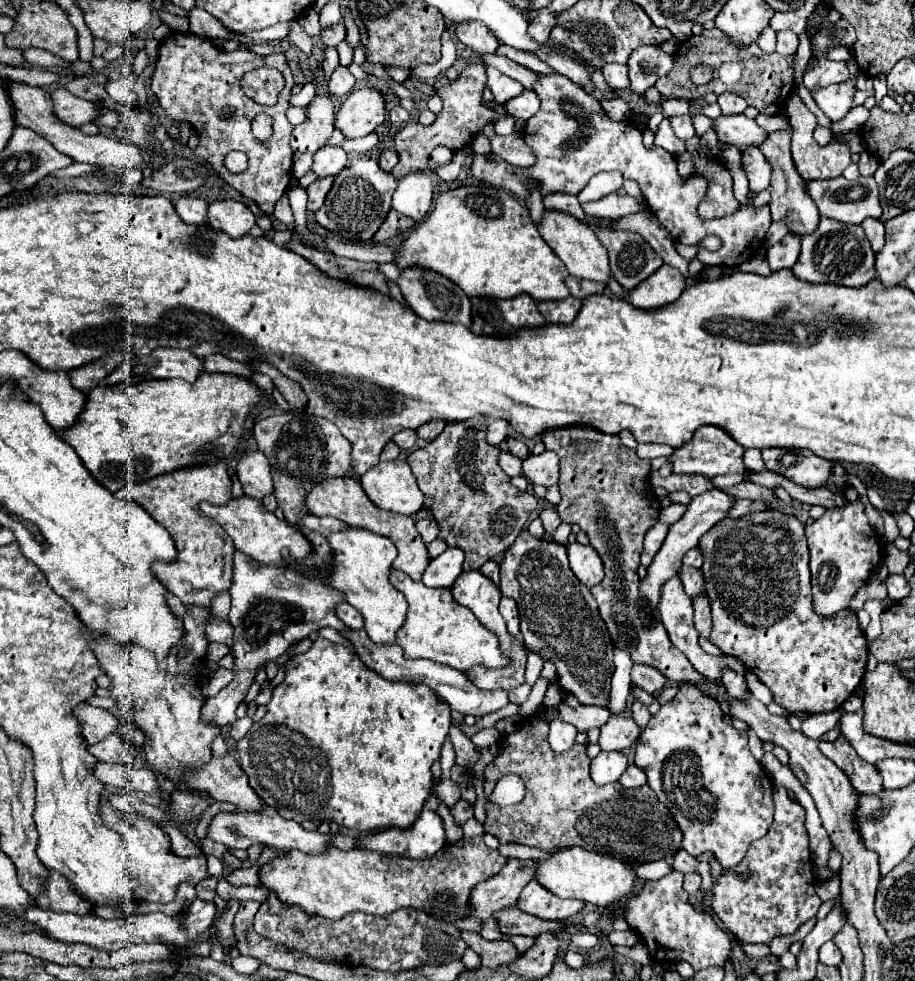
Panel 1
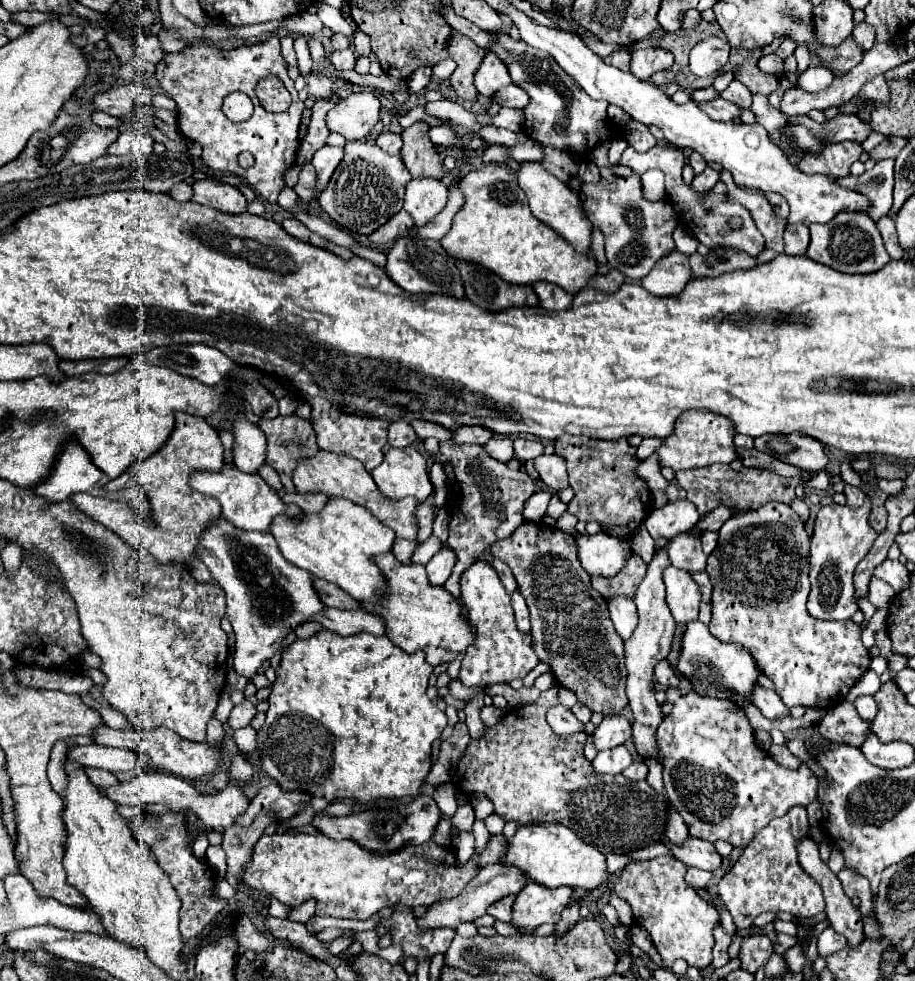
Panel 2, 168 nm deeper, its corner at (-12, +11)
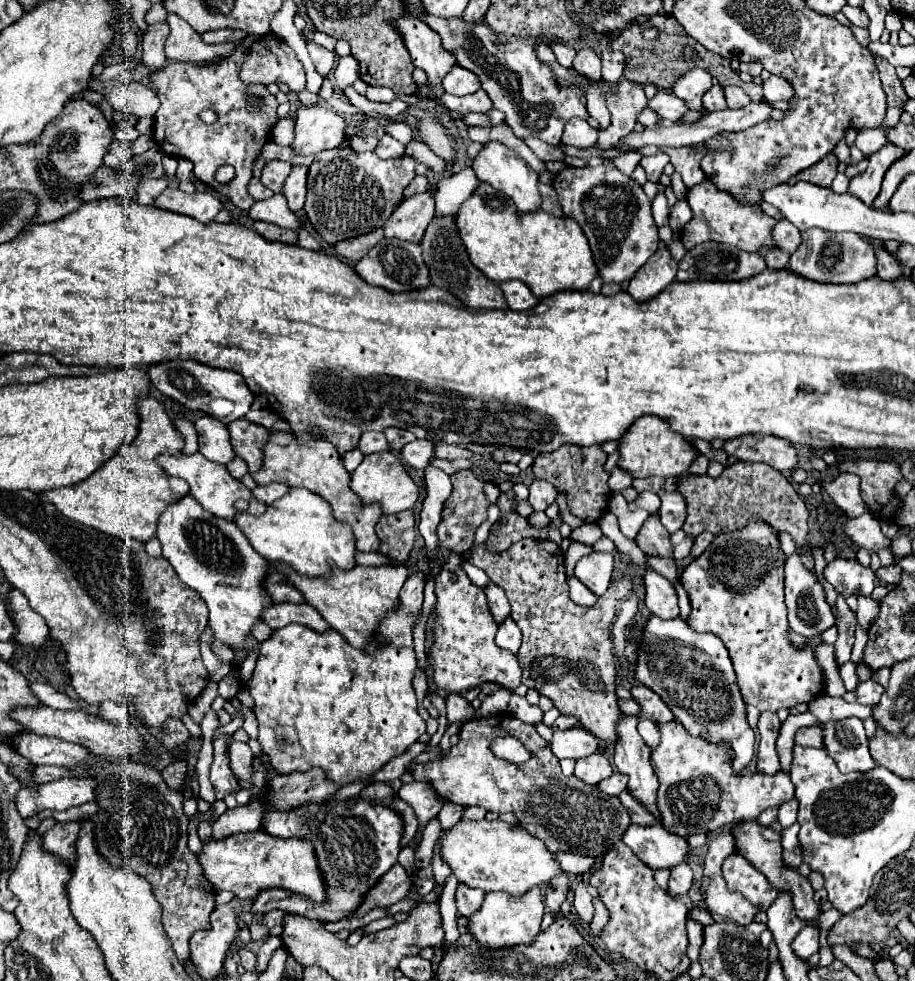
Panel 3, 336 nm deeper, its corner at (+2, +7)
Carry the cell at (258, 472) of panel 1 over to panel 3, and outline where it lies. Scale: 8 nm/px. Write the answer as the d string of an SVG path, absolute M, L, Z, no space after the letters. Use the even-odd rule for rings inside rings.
M203 416L195 422L197 434L199 434L199 452L219 464L229 464L233 458L237 458L233 444L229 442L229 430L227 426L211 416Z

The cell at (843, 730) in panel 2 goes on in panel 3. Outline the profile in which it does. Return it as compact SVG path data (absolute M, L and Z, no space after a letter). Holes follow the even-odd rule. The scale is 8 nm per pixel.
M821 724L813 726L803 726L795 734L795 742L801 746L811 746L811 748L823 748L823 738L821 738Z

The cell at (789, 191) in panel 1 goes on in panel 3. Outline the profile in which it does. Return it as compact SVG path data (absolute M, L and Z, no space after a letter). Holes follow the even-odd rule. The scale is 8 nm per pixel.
M727 86L725 88L725 98L727 98L729 108L743 108L743 106L747 106L751 102L749 96L737 86Z

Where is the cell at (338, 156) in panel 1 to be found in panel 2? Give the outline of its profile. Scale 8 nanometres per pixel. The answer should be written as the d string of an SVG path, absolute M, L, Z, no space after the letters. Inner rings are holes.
M323 146L313 154L311 164L313 164L315 172L317 172L317 186L315 186L317 196L325 190L325 186L327 186L331 174L335 172L335 168L337 168L341 158L343 158L343 150L333 148L333 146Z

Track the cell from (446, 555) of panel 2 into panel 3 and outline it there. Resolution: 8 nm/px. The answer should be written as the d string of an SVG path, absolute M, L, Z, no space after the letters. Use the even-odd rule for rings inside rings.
M415 570L403 590L401 608L387 614L381 620L379 642L369 648L353 648L335 630L317 634L301 624L291 624L273 632L273 636L261 644L259 660L249 682L251 696L255 700L255 716L259 720L257 742L263 748L263 762L279 774L307 772L311 768L325 770L329 782L347 786L351 782L373 782L373 776L395 756L401 756L411 744L427 732L425 720L417 712L417 698L413 690L413 672L417 658L413 650L411 626L413 618L421 612L425 574Z

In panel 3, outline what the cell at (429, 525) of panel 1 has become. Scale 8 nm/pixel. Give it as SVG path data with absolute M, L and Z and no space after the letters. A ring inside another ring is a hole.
M405 510L401 514L381 516L377 536L381 538L381 552L391 556L397 564L405 564L417 536L413 512Z

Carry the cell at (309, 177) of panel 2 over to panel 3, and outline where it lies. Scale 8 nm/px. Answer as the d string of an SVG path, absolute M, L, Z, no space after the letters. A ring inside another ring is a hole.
M273 160L263 168L261 182L265 182L267 188L271 188L275 194L279 194L281 186L285 184L285 178L289 176L289 172L291 172L291 164L281 162L281 160Z

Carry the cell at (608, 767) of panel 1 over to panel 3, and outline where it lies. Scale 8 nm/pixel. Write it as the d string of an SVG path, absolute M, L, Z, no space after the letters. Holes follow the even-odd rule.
M601 752L591 754L587 758L581 758L575 764L575 776L583 782L589 782L589 784L599 784L603 778L609 778L611 772L613 772L611 762Z

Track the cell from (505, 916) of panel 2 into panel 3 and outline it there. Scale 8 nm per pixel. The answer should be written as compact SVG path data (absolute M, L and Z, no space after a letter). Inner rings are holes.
M461 884L457 888L457 896L455 896L455 904L457 904L459 914L461 916L473 914L473 910L479 910L481 908L483 898L485 898L485 892L483 890L475 890L475 888L469 888L469 886Z

